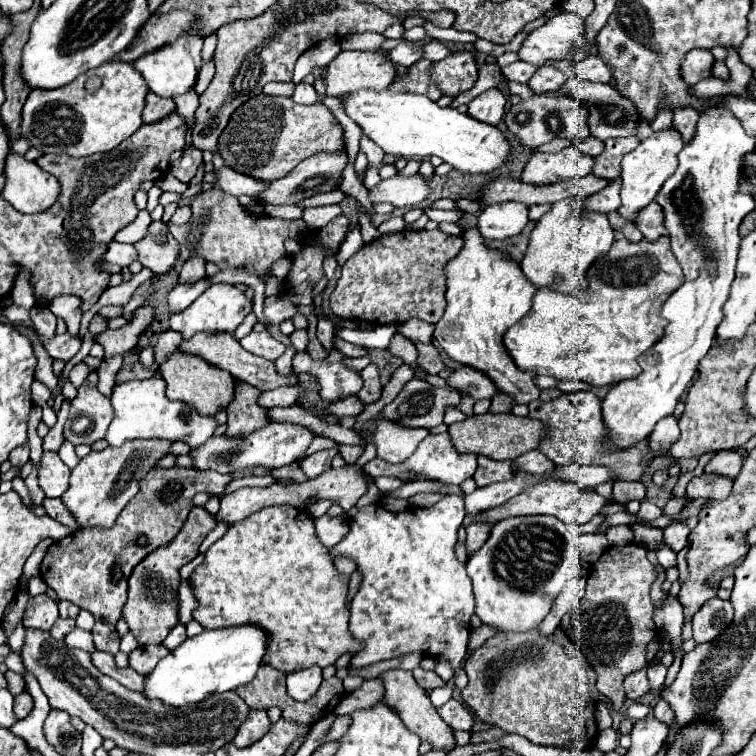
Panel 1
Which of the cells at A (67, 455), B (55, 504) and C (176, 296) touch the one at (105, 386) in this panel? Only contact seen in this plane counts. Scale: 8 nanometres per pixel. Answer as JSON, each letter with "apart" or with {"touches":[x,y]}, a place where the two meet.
{"A":"apart","B":"apart","C":"apart"}

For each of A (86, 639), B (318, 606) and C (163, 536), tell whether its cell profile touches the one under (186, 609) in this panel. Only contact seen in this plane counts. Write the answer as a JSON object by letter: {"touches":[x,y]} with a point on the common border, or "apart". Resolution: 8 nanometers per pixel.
{"A":"apart","B":{"touches":[195,596]},"C":"apart"}

